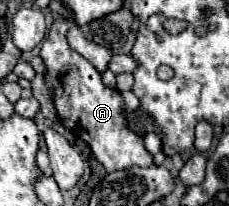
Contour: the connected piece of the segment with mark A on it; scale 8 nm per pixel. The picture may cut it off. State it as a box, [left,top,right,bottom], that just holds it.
[39,19,153,173]

